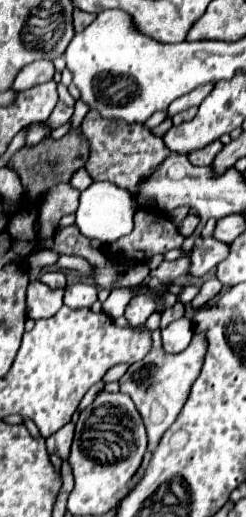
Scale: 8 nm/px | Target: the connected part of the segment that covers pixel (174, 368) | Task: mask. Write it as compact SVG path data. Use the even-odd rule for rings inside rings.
M156 329L156 331L152 333L152 339L154 339L152 351L150 351L144 359L132 363L132 365L128 367L128 371L124 373L124 377L120 379L120 393L126 393L126 395L132 397L136 409L138 409L140 415L142 415L142 421L144 421L144 425L146 425L146 431L148 431L148 451L146 451L146 455L144 455L144 461L142 461L140 469L136 471L136 475L134 475L134 477L130 479L130 483L128 483L128 489L130 489L130 491L132 491L132 489L140 483L140 479L144 477L144 471L146 471L150 459L152 459L152 453L154 453L156 445L160 443L164 431L176 421L180 409L184 407L184 403L186 403L186 399L188 399L188 391L190 391L192 383L198 379L198 375L200 375L200 371L202 371L202 365L204 365L206 351L208 351L208 339L206 339L204 333L196 333L194 339L192 339L192 343L190 343L182 353L176 353L176 355L164 351L164 347L162 347L162 337L160 337L160 329Z

